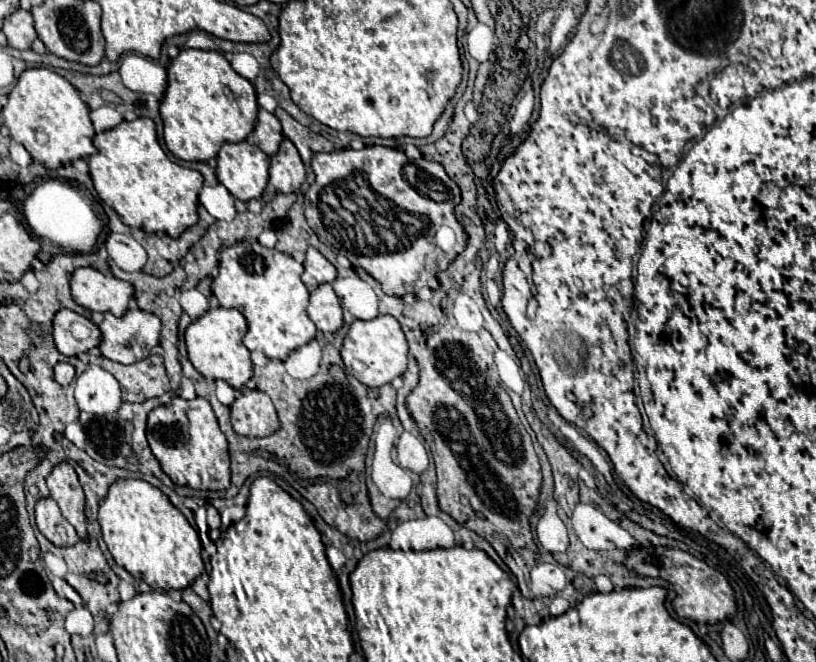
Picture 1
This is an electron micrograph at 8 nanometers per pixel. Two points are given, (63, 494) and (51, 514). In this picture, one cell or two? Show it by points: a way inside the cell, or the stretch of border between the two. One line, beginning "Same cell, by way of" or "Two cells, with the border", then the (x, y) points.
Two cells, with the border (50, 496), (57, 502), (65, 519), (73, 525), (80, 540)

